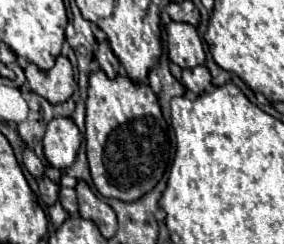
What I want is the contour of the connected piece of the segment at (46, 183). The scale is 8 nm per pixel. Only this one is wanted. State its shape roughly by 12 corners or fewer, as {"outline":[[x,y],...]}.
{"outline":[[40,178],[42,200],[52,206],[58,200],[60,184]]}

